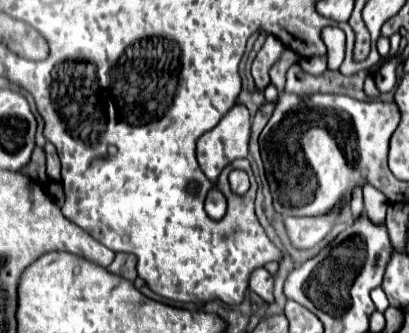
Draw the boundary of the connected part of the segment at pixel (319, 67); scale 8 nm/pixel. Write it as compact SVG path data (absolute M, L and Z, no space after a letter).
M312 57L312 59L300 59L300 65L304 71L308 71L310 75L322 75L328 69L328 57Z

